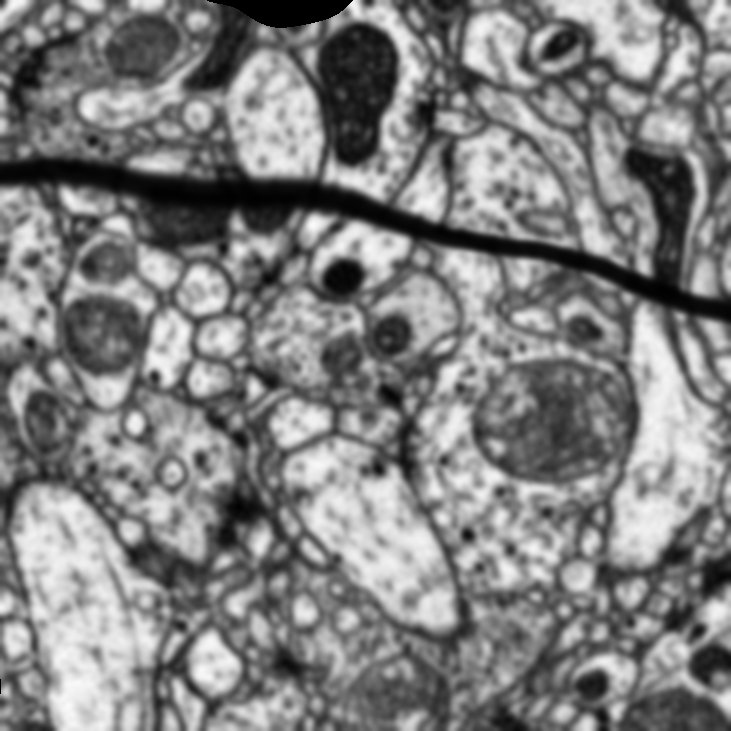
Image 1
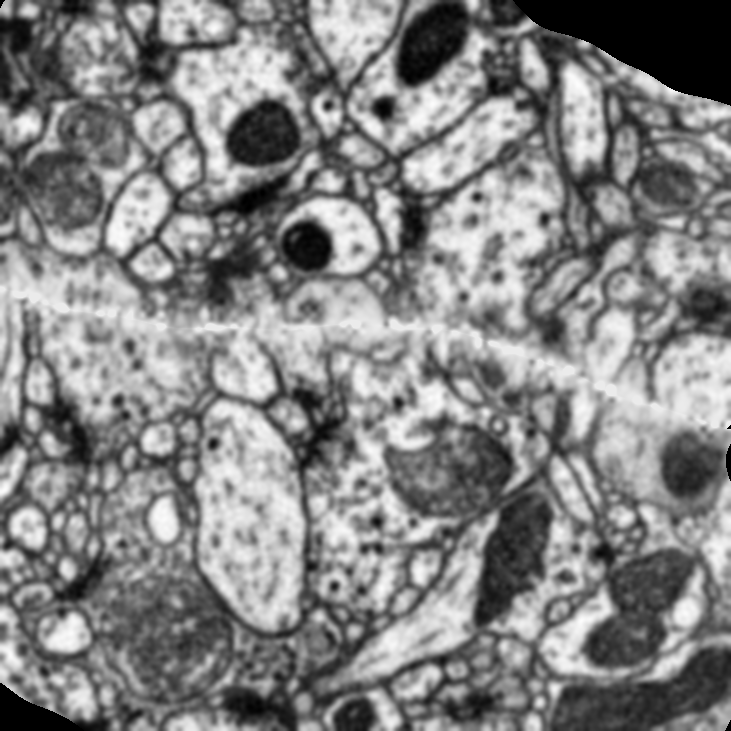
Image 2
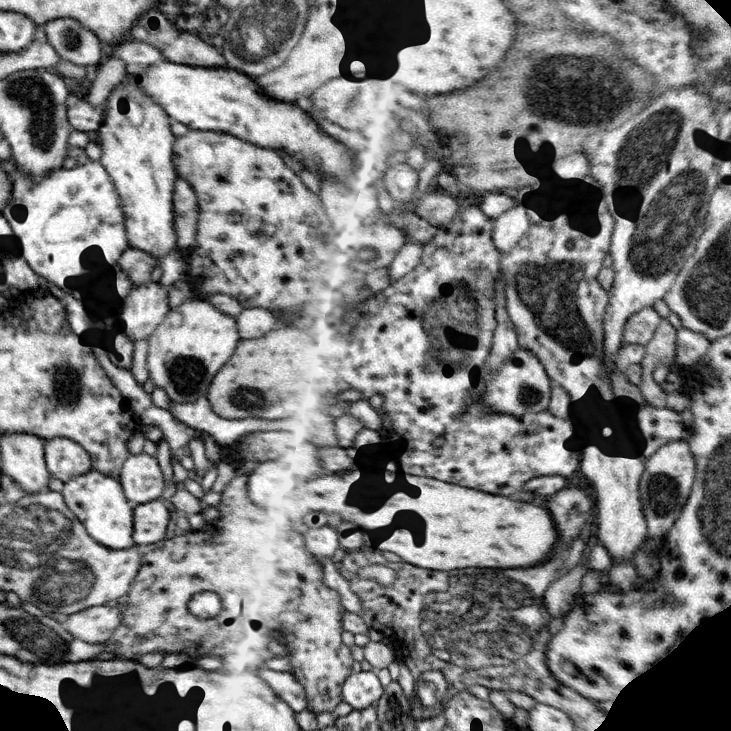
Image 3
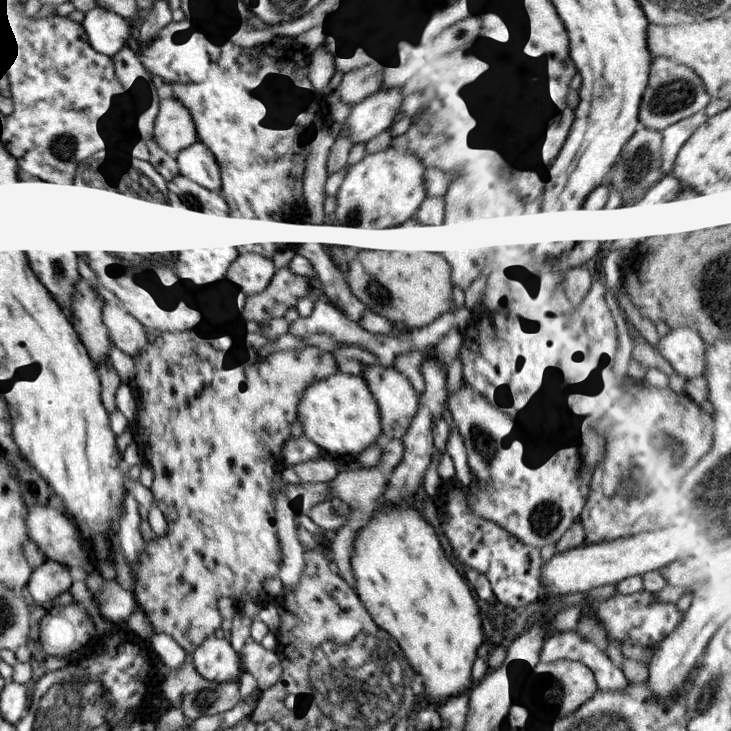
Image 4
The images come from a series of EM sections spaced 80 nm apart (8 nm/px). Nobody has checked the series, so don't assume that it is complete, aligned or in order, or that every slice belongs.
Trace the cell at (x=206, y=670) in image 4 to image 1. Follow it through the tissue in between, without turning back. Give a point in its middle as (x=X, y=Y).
(x=215, y=668)

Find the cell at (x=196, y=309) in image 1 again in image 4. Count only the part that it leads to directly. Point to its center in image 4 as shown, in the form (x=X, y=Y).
(x=200, y=166)

